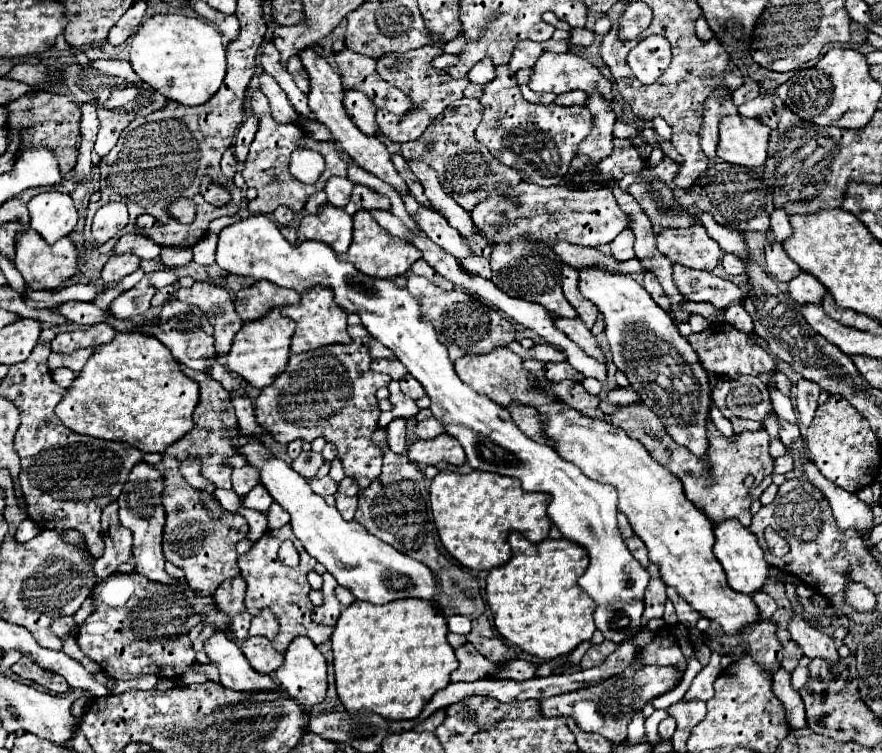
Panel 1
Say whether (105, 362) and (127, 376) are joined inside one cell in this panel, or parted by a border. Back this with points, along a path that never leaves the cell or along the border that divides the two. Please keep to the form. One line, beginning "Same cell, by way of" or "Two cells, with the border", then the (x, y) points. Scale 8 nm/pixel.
Same cell, by way of (125, 372)

